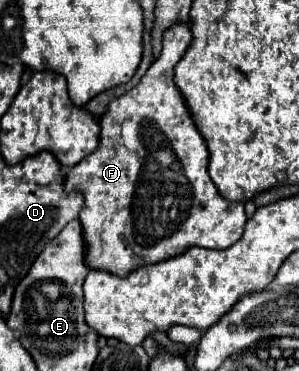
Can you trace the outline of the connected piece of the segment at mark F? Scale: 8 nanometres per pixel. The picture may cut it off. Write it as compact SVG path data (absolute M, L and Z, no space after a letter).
M175 24L167 36L163 36L163 50L141 82L127 94L115 98L107 112L101 116L99 146L97 150L69 170L65 178L67 192L81 192L85 204L79 212L85 240L85 264L89 270L103 270L119 278L129 276L133 270L145 264L157 264L183 254L187 248L211 248L225 250L235 244L245 230L243 204L229 202L219 196L215 184L207 174L209 152L195 128L191 114L185 106L173 82L173 66L181 60L191 44L191 28L187 24Z

